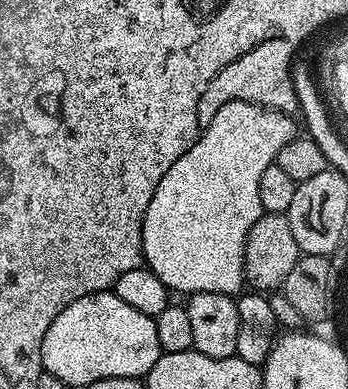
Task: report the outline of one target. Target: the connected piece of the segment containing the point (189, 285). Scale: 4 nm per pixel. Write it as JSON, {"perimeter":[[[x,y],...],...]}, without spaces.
{"perimeter":[[[231,101],[215,113],[215,117],[211,119],[209,125],[202,128],[201,136],[197,138],[194,145],[179,159],[175,159],[175,163],[171,163],[171,171],[167,171],[167,175],[163,175],[163,179],[159,179],[159,187],[155,187],[155,195],[151,195],[151,203],[147,203],[147,211],[143,215],[143,251],[141,255],[148,269],[155,275],[159,275],[159,279],[163,279],[165,286],[174,294],[188,295],[215,291],[216,293],[237,295],[242,292],[241,285],[246,284],[245,244],[247,235],[251,231],[251,227],[255,227],[255,223],[263,212],[259,201],[259,179],[263,175],[263,171],[267,171],[267,167],[275,164],[279,151],[283,151],[283,147],[287,147],[287,143],[291,143],[291,139],[298,136],[299,129],[293,126],[293,122],[295,121],[292,116],[268,109],[266,106],[256,105],[255,102]]]}

